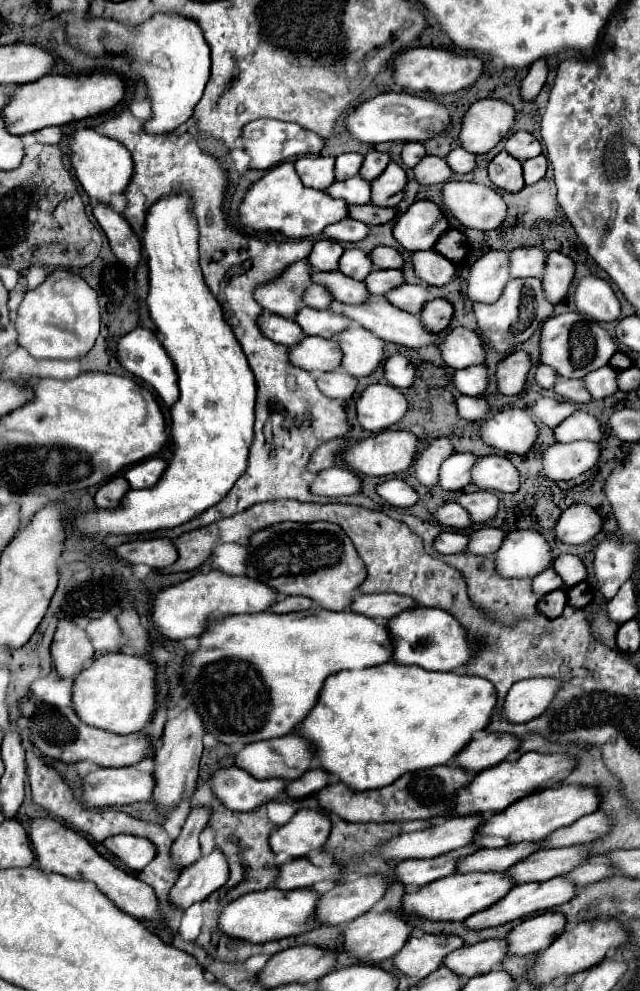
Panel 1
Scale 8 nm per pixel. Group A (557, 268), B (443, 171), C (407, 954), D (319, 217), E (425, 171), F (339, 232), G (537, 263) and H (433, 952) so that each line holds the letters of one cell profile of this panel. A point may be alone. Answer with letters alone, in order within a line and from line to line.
A
B E
C H
D
F
G

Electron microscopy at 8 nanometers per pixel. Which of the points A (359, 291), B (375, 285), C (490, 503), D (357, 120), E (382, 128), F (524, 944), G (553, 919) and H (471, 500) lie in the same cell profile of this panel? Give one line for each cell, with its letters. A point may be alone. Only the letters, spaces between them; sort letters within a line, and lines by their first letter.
A
B
C H
D E
F G

